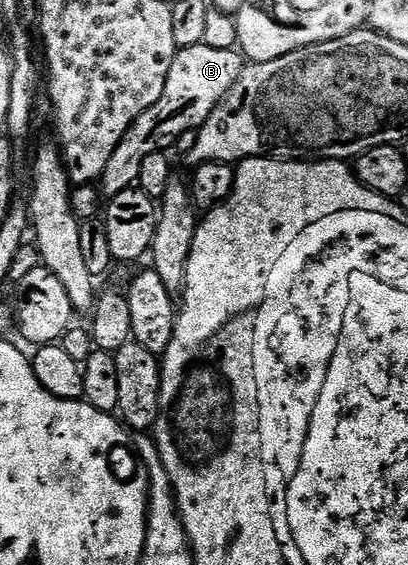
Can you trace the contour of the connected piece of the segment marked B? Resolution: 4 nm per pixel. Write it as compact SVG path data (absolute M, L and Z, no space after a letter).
M207 43L178 49L164 84L163 96L140 117L136 117L116 145L112 157L109 157L100 180L101 194L113 197L131 190L140 177L140 165L144 157L173 148L180 133L197 131L203 127L210 114L222 104L228 89L236 85L243 66L243 56L237 50L212 49Z

